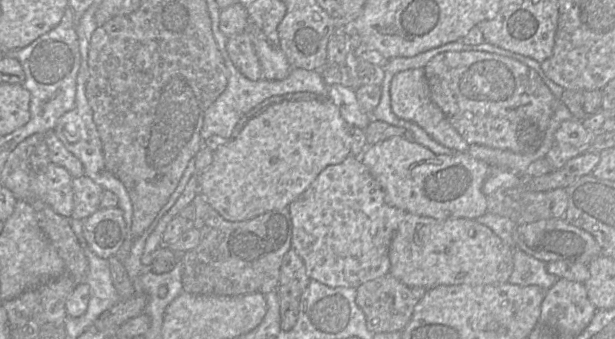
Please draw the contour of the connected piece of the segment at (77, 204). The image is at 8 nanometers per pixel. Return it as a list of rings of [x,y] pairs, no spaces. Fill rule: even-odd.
[[[86,175],[73,178],[74,209],[70,218],[84,221],[100,208],[104,189]]]

